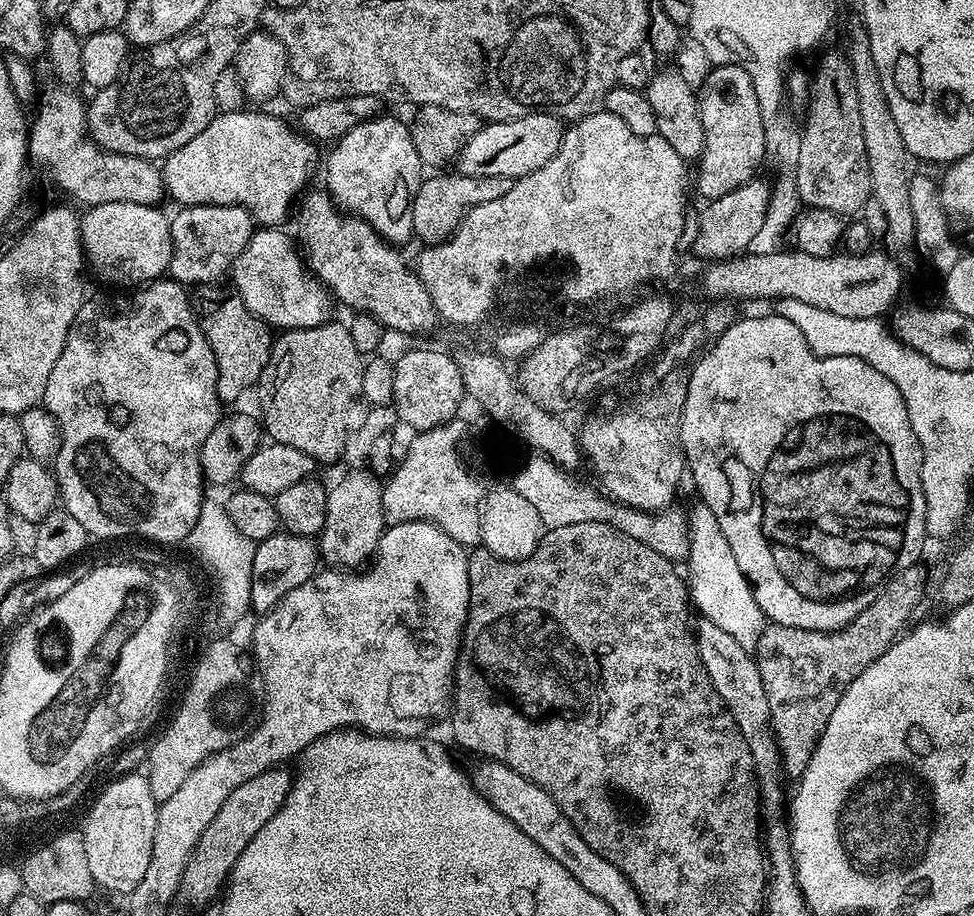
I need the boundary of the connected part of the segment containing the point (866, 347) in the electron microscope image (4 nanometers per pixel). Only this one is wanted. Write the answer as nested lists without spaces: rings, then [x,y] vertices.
[[[784,298],[779,304],[779,315],[785,316],[794,322],[794,326],[798,326],[798,330],[802,330],[808,349],[817,356],[856,356],[878,370],[884,368],[884,364],[892,364],[892,356],[900,352],[900,341],[892,335],[883,319],[848,318],[842,314],[832,314],[830,310],[818,310],[818,306],[810,306],[801,300]]]

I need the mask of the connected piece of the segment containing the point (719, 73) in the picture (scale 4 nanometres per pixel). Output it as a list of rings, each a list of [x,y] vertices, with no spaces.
[[[717,64],[711,70],[713,72],[705,78],[704,85],[698,88],[704,149],[698,161],[700,173],[696,176],[696,188],[704,195],[705,201],[716,200],[722,194],[730,194],[730,190],[738,190],[738,186],[757,175],[756,167],[766,160],[762,114],[752,73],[747,72],[742,64]]]

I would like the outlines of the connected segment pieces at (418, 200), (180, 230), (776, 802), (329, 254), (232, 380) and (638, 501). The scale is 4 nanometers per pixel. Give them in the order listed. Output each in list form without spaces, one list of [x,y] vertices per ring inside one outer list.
[[[455,170],[449,172],[449,176],[432,176],[429,180],[427,177],[412,197],[412,230],[415,239],[424,240],[425,245],[447,240],[467,218],[471,208],[482,202],[494,202],[494,198],[506,194],[513,185],[506,176],[463,176]]]
[[[194,204],[179,209],[180,213],[171,217],[172,225],[172,261],[168,267],[171,279],[179,280],[185,286],[191,284],[212,284],[229,275],[232,265],[250,242],[254,231],[251,214],[239,204]]]
[[[700,616],[697,621],[697,624],[695,621],[691,625],[691,629],[696,638],[696,649],[700,655],[700,661],[714,686],[714,690],[718,690],[718,694],[724,705],[730,710],[734,722],[738,722],[738,730],[742,734],[742,738],[746,738],[746,746],[750,746],[750,758],[754,762],[756,783],[760,790],[763,807],[765,809],[780,808],[783,804],[785,807],[786,792],[784,796],[784,784],[780,781],[780,776],[782,777],[780,747],[776,744],[776,735],[772,733],[770,704],[766,702],[766,686],[762,686],[762,674],[756,665],[755,655],[749,651],[745,644],[738,642],[738,638],[734,638],[734,634],[726,634],[726,630],[722,630],[722,626],[714,626],[714,622],[710,622],[710,618]]]
[[[319,191],[303,193],[294,212],[294,236],[308,267],[320,283],[337,301],[340,299],[342,303],[356,308],[352,310],[357,313],[373,316],[385,329],[392,331],[393,328],[396,332],[430,331],[438,324],[436,307],[430,294],[426,294],[420,273],[400,257],[401,249],[383,240],[359,216],[341,210],[327,191]]]
[[[238,298],[231,299],[222,301],[208,317],[203,317],[202,320],[204,337],[208,339],[208,345],[216,359],[216,392],[224,402],[238,399],[240,392],[246,391],[263,374],[264,367],[269,367],[274,339],[269,325],[265,324],[260,317],[255,316]]]
[[[596,416],[584,429],[579,429],[578,439],[583,455],[592,463],[594,471],[600,475],[600,480],[605,484],[607,495],[615,501],[641,508],[644,512],[659,513],[660,504],[668,504],[672,500],[672,491],[680,484],[680,479],[685,479],[686,465],[684,452],[680,448],[679,431],[670,434],[668,424],[656,424],[652,418]]]

